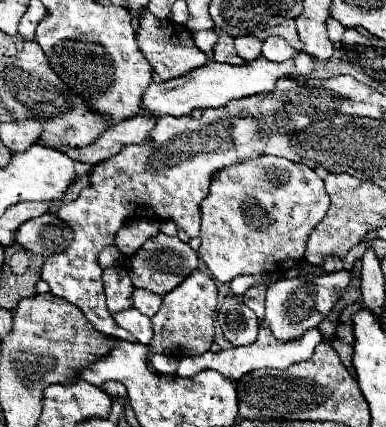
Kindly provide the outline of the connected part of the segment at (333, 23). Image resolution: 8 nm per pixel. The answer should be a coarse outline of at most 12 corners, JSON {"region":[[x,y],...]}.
{"region":[[335,18],[327,20],[329,38],[335,46],[341,44],[341,38],[347,28]]}

